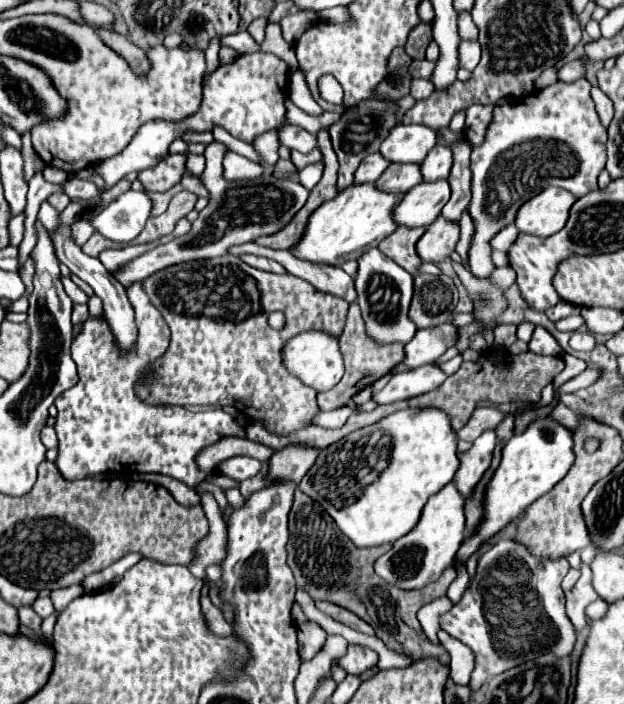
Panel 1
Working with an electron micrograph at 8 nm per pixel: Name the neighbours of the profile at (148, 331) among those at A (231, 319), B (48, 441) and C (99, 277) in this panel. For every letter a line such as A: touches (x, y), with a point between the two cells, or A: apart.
A: touches (164, 321)
B: touches (57, 436)
C: touches (134, 323)

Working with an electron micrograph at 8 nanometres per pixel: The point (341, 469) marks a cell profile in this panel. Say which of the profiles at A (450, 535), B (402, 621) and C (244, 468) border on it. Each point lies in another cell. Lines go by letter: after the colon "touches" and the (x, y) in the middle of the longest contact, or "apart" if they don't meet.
A: touches (421, 512)
B: touches (336, 522)
C: apart

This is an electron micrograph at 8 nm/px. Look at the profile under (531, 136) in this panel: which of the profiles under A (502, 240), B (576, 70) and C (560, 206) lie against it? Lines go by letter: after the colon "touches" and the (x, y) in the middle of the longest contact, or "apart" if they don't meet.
A: touches (492, 247)
B: touches (571, 81)
C: touches (539, 193)

